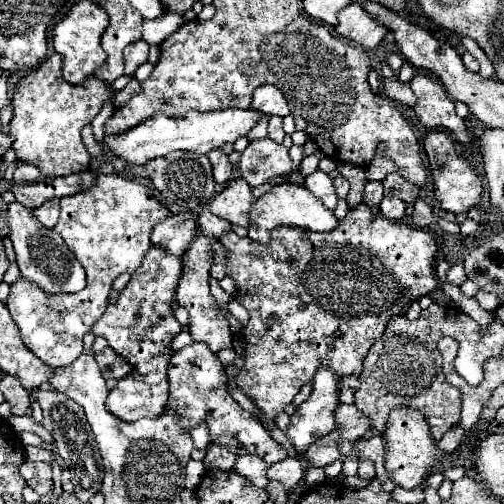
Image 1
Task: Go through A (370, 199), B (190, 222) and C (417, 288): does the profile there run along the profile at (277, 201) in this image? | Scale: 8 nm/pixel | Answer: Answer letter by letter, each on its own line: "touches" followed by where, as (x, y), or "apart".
A: apart
B: apart
C: touches (295, 226)

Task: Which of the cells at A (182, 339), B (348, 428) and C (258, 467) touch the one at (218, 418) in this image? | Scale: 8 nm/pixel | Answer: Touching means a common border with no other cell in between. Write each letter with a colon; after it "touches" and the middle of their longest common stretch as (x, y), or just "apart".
A: touches (184, 346)
B: apart
C: touches (256, 455)

